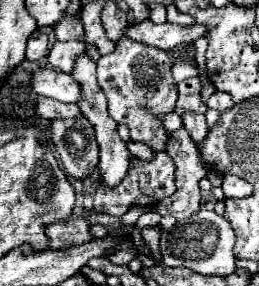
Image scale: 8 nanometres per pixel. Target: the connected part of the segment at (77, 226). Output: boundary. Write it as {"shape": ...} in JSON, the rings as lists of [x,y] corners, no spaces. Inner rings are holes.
{"shape":[[[69,219],[63,225],[51,225],[51,229],[45,229],[49,237],[51,249],[67,249],[73,245],[83,245],[91,241],[89,223],[85,219]]]}

